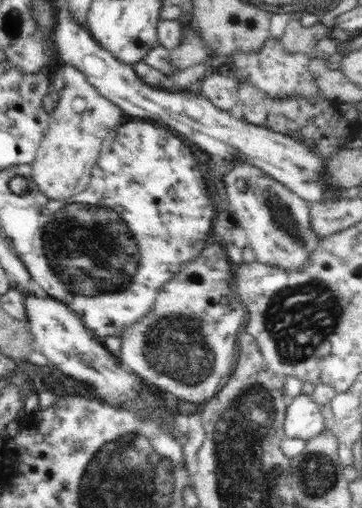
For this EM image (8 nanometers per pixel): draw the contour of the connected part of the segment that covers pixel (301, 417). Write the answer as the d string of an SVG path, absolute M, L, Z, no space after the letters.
M305 389L299 396L293 398L284 415L284 435L288 438L299 438L307 441L319 436L326 429L323 423L321 408L312 398L315 395L311 389Z

